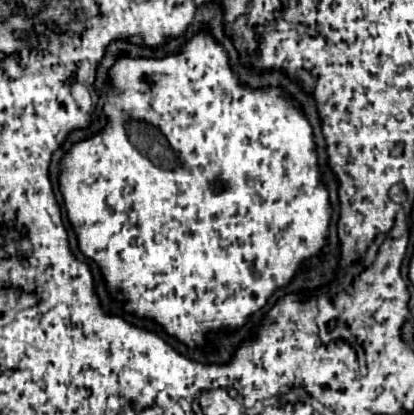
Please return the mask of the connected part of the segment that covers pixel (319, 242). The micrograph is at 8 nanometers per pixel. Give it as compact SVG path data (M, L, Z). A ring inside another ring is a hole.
M207 30L197 32L187 40L177 54L161 58L119 58L109 70L109 96L105 100L107 124L95 136L75 142L59 162L59 190L63 194L67 218L77 234L79 250L95 260L107 290L113 298L125 302L125 310L137 318L157 322L169 336L177 338L189 348L209 346L207 334L219 330L237 332L249 318L259 312L279 288L285 288L293 276L307 264L321 260L321 250L329 244L331 202L329 188L319 170L319 156L313 126L309 124L301 106L285 94L281 86L251 88L239 82L229 66L229 54L221 42Z

